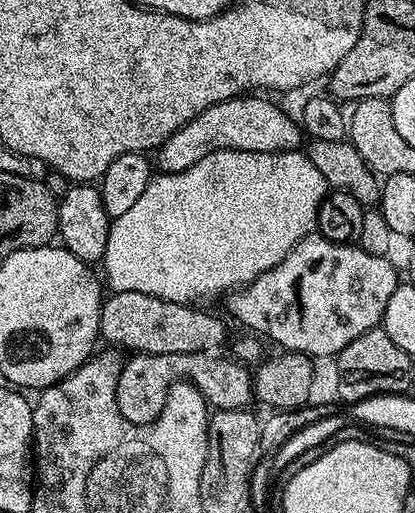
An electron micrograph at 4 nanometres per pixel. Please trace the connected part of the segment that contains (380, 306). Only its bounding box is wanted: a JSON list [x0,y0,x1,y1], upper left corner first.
[227,232,398,360]

